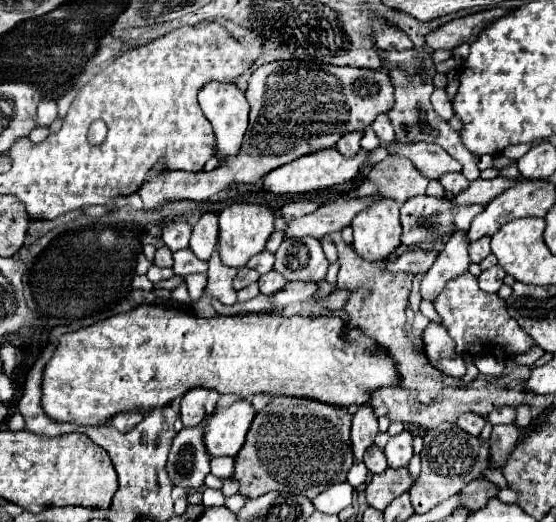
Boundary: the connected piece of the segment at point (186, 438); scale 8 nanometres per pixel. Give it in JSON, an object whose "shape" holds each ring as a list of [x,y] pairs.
{"shape":[[[208,420],[198,428],[184,428],[176,434],[166,462],[168,478],[180,488],[202,488],[204,478],[210,474],[210,456],[202,448],[202,432]]]}

